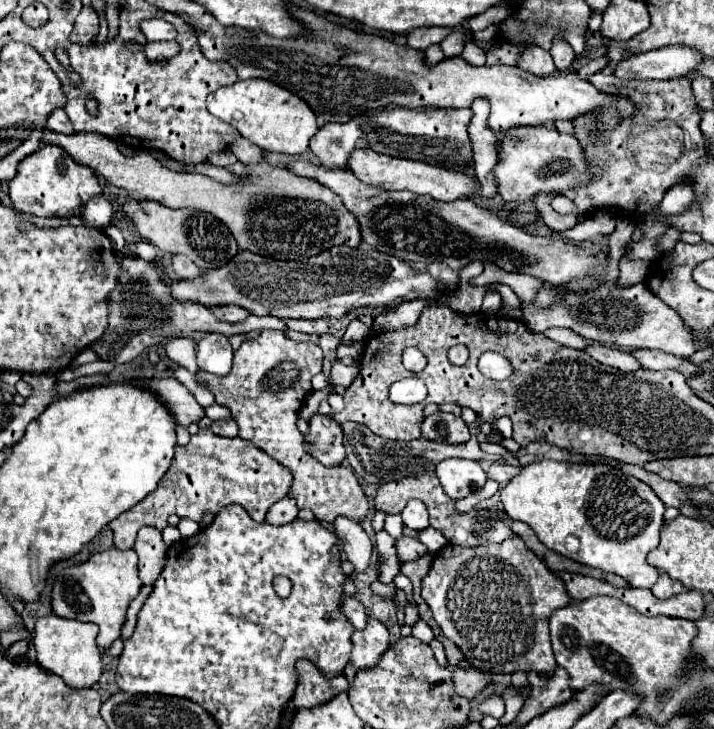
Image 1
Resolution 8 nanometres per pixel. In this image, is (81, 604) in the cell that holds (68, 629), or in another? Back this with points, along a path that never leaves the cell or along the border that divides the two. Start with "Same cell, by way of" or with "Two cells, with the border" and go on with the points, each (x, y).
Two cells, with the border (53, 613), (62, 618), (97, 625), (99, 633), (96, 643), (102, 650)

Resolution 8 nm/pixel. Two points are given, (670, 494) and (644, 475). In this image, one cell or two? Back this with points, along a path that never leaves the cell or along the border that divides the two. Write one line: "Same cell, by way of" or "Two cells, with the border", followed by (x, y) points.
Same cell, by way of (656, 486)

